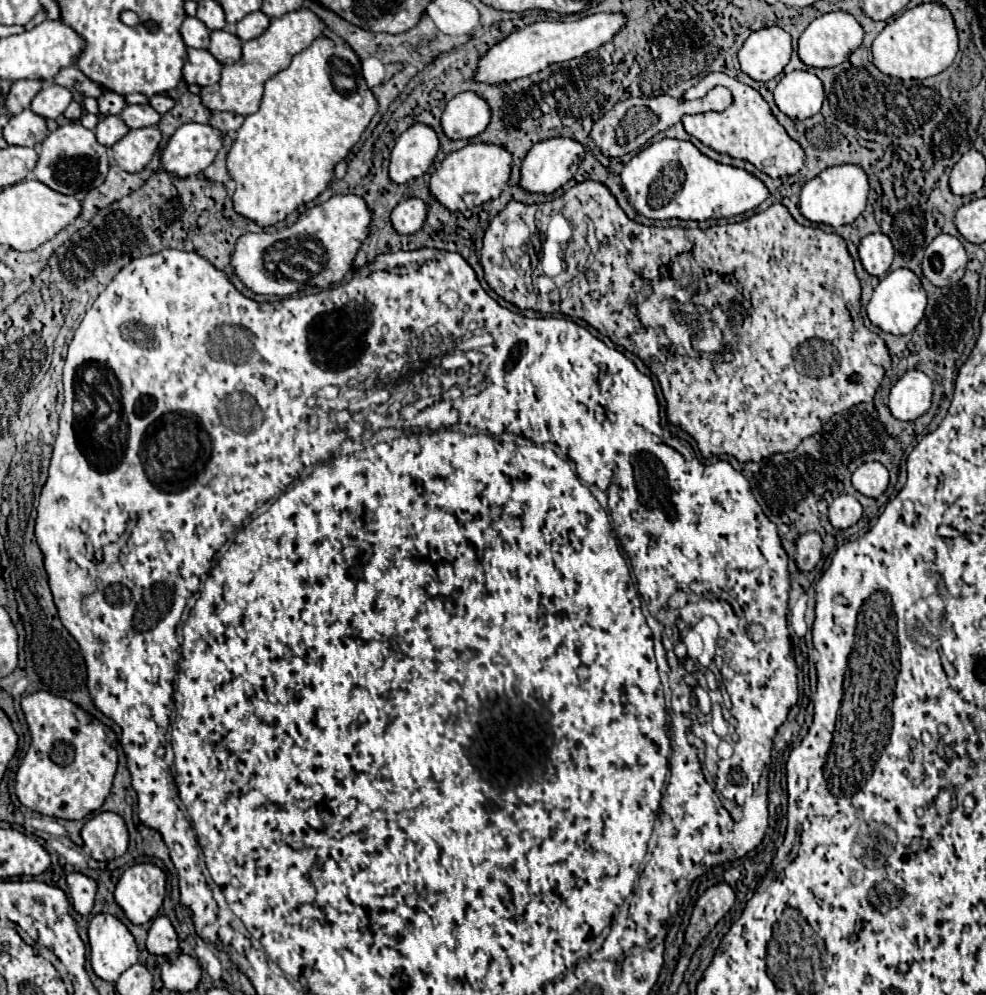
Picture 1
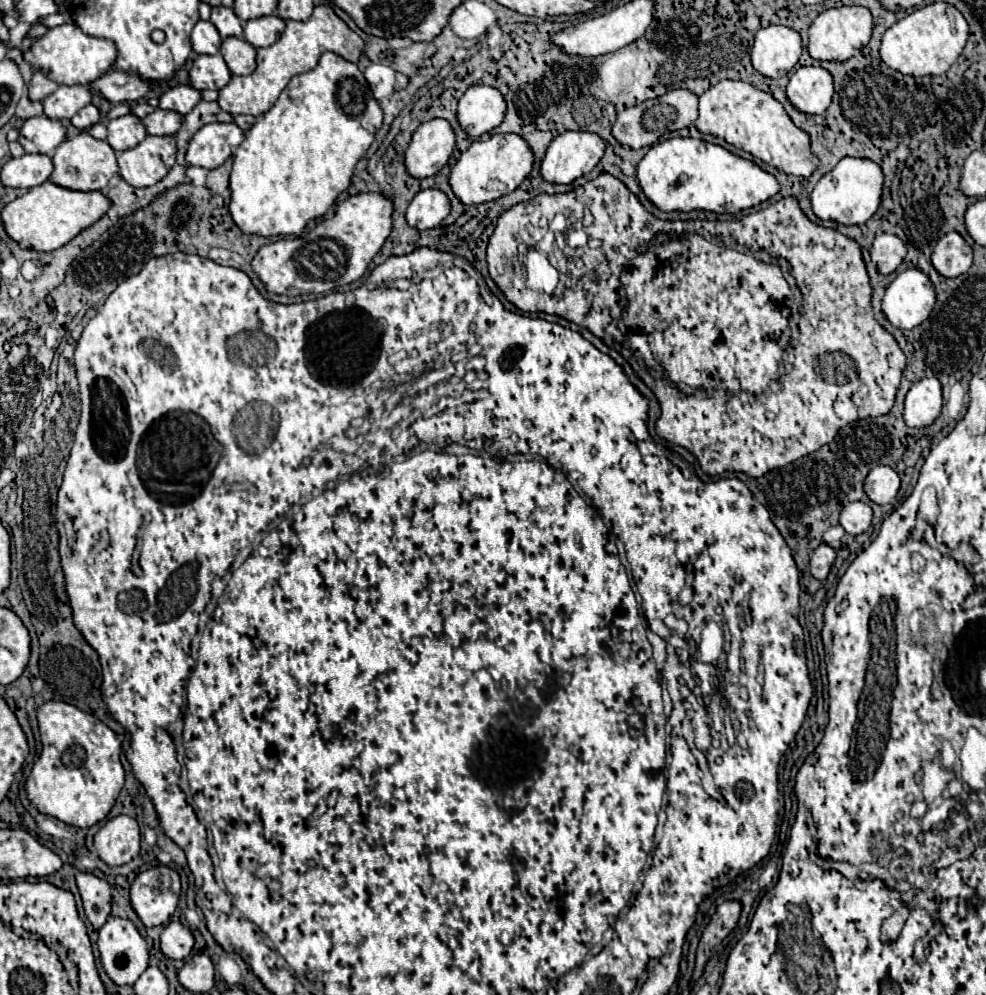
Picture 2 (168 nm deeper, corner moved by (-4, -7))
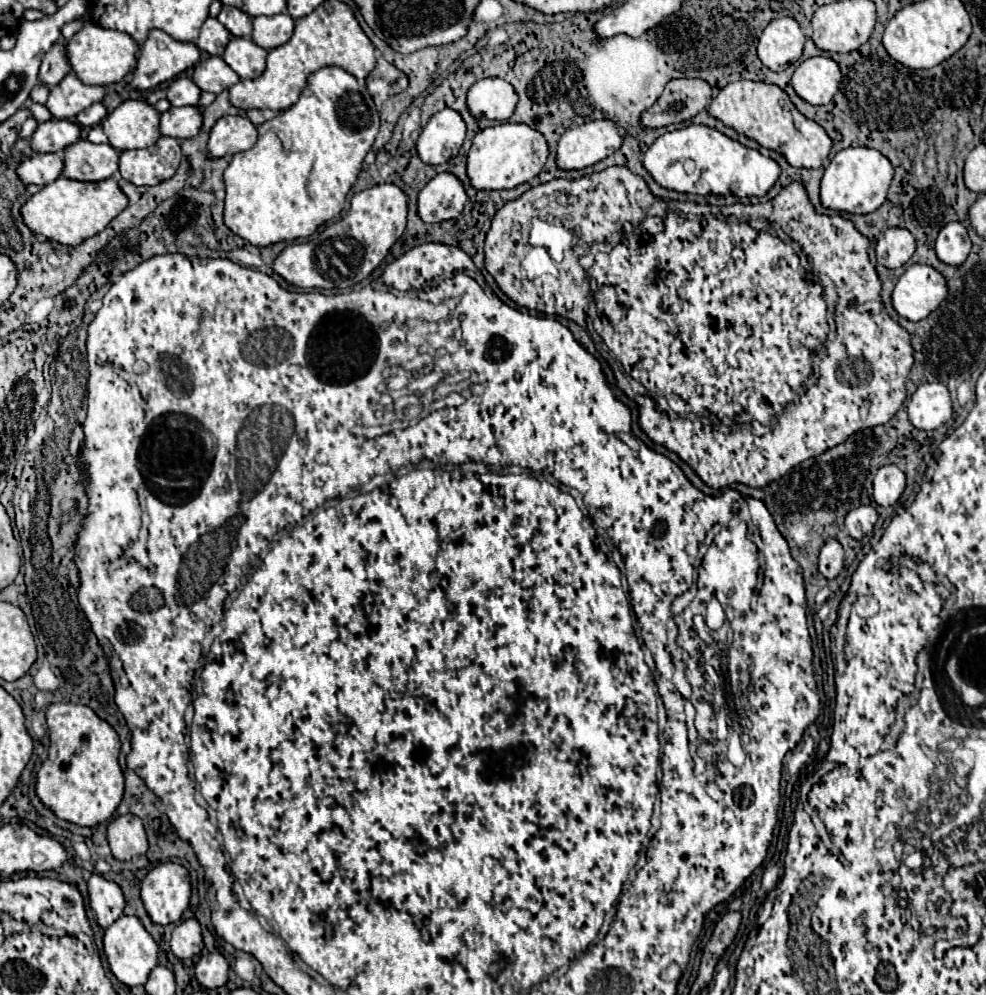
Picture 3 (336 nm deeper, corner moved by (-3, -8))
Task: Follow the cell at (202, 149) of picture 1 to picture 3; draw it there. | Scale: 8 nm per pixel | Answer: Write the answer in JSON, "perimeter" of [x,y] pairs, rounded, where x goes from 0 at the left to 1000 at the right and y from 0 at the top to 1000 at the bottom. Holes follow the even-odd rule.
{"perimeter":[[[225,118],[217,124],[211,138],[211,158],[233,160],[237,154],[249,152],[260,144],[260,126],[256,126],[249,118]]]}

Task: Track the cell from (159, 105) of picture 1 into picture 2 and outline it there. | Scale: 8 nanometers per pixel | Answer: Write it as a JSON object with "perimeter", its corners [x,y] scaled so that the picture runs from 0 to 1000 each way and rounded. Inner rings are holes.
{"perimeter":[[[180,84],[167,90],[161,98],[161,109],[177,111],[182,115],[192,115],[204,103],[204,92],[190,84]]]}

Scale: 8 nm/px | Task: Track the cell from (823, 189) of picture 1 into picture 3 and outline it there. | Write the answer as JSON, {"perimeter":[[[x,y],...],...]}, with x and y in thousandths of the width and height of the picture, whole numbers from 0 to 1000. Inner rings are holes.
{"perimeter":[[[880,148],[856,150],[848,154],[848,158],[838,166],[838,172],[832,184],[832,202],[838,210],[850,212],[850,214],[880,216],[899,202],[905,176],[907,176],[907,170],[903,162],[888,150],[880,150]]]}

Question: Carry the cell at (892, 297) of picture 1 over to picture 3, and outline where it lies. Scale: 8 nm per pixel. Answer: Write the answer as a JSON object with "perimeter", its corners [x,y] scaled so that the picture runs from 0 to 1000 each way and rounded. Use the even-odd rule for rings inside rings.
{"perimeter":[[[923,266],[905,292],[909,315],[921,323],[939,321],[959,298],[959,280],[943,266]]]}

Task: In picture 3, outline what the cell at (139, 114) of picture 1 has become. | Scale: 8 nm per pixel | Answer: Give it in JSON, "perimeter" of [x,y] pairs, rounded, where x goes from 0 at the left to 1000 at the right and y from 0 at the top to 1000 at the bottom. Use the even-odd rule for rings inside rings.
{"perimeter":[[[172,108],[162,116],[162,134],[176,140],[199,138],[205,126],[201,108]]]}

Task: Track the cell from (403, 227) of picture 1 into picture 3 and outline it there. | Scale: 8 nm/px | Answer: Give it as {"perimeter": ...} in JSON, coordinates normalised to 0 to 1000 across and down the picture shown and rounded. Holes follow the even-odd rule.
{"perimeter":[[[446,174],[424,196],[424,216],[432,224],[448,224],[469,214],[473,194],[469,184],[456,176]]]}

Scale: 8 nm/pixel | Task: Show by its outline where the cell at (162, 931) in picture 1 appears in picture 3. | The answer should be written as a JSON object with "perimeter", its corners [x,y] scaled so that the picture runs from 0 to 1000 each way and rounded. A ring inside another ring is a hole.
{"perimeter":[[[189,924],[174,936],[172,954],[181,964],[195,964],[205,956],[205,952],[205,936],[199,924]]]}

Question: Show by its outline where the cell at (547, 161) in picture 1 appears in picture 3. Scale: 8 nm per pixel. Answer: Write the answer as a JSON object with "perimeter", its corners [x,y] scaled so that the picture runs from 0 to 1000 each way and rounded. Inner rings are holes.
{"perimeter":[[[617,120],[578,128],[566,142],[564,166],[572,172],[594,170],[621,156],[629,146],[631,138]]]}

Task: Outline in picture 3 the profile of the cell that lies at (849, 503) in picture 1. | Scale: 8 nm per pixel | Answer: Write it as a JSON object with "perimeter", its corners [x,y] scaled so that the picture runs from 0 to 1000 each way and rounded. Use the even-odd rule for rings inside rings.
{"perimeter":[[[872,508],[870,512],[864,512],[864,514],[858,518],[856,530],[858,530],[858,534],[860,534],[866,542],[874,542],[878,536],[884,534],[888,522],[890,522],[890,516],[888,516],[886,510],[882,510],[882,508]]]}

